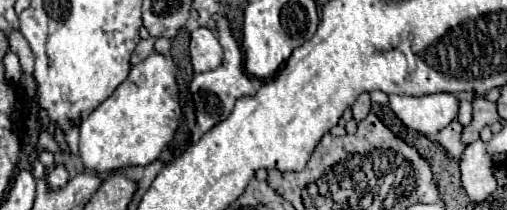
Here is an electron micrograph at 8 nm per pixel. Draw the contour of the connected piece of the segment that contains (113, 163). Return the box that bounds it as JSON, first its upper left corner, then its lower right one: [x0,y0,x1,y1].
[80,53,182,175]

